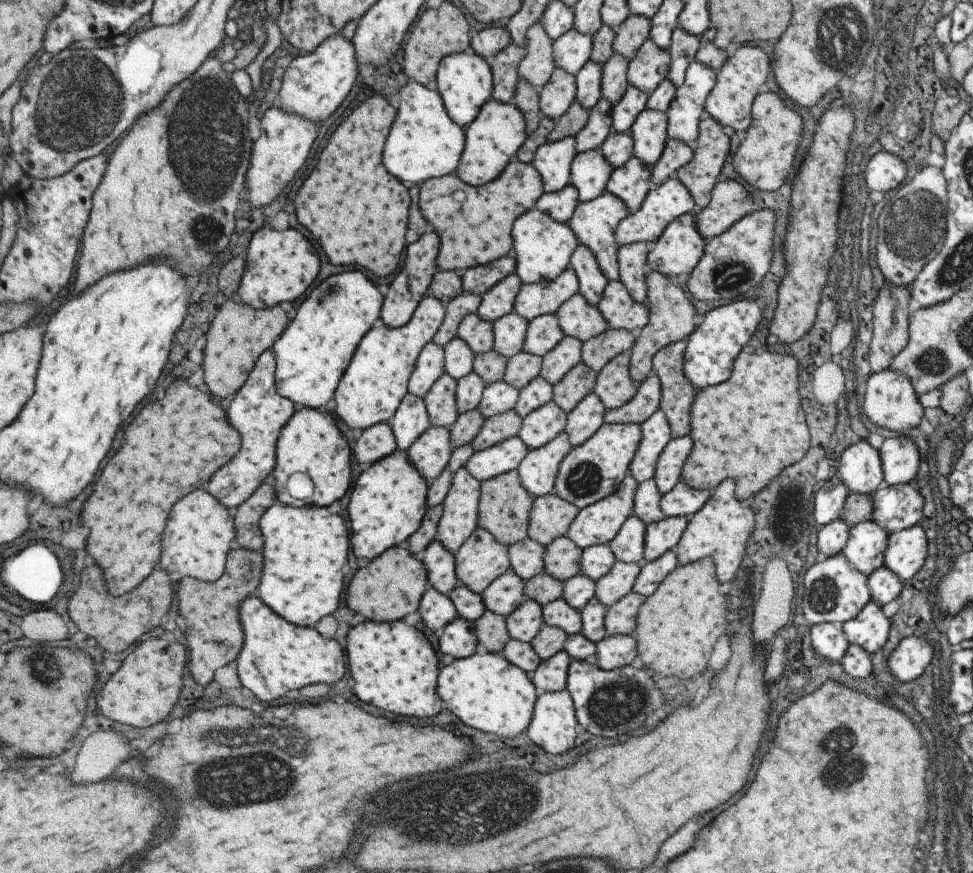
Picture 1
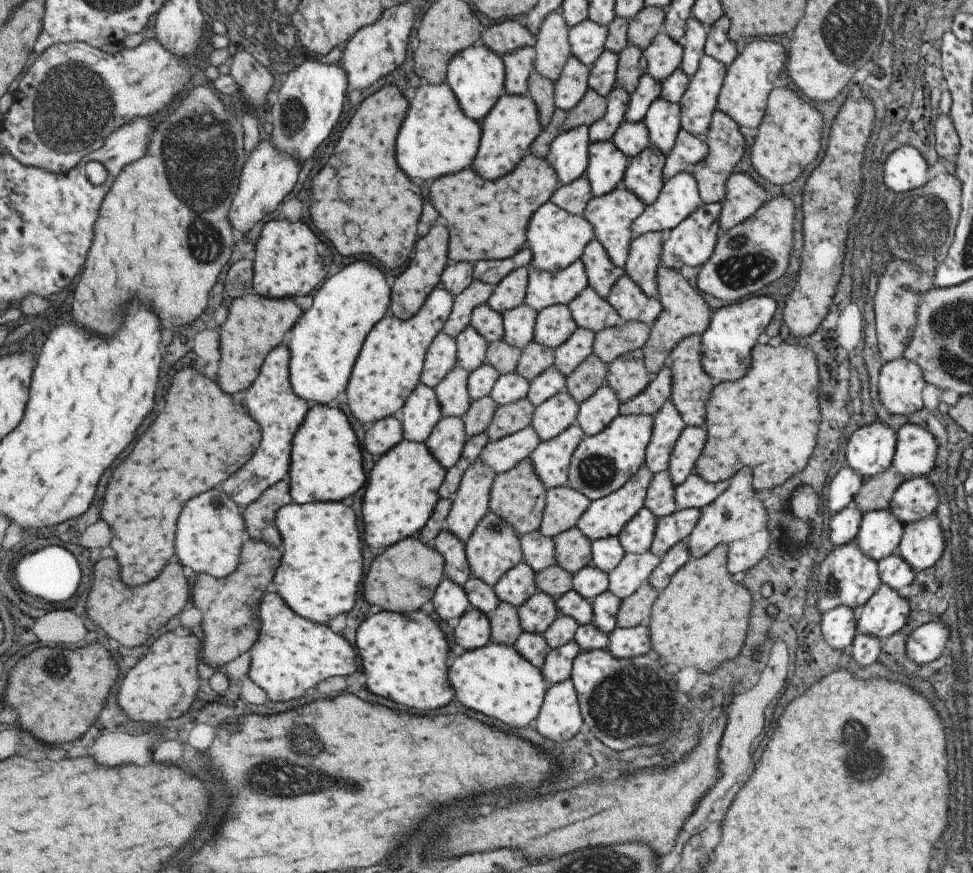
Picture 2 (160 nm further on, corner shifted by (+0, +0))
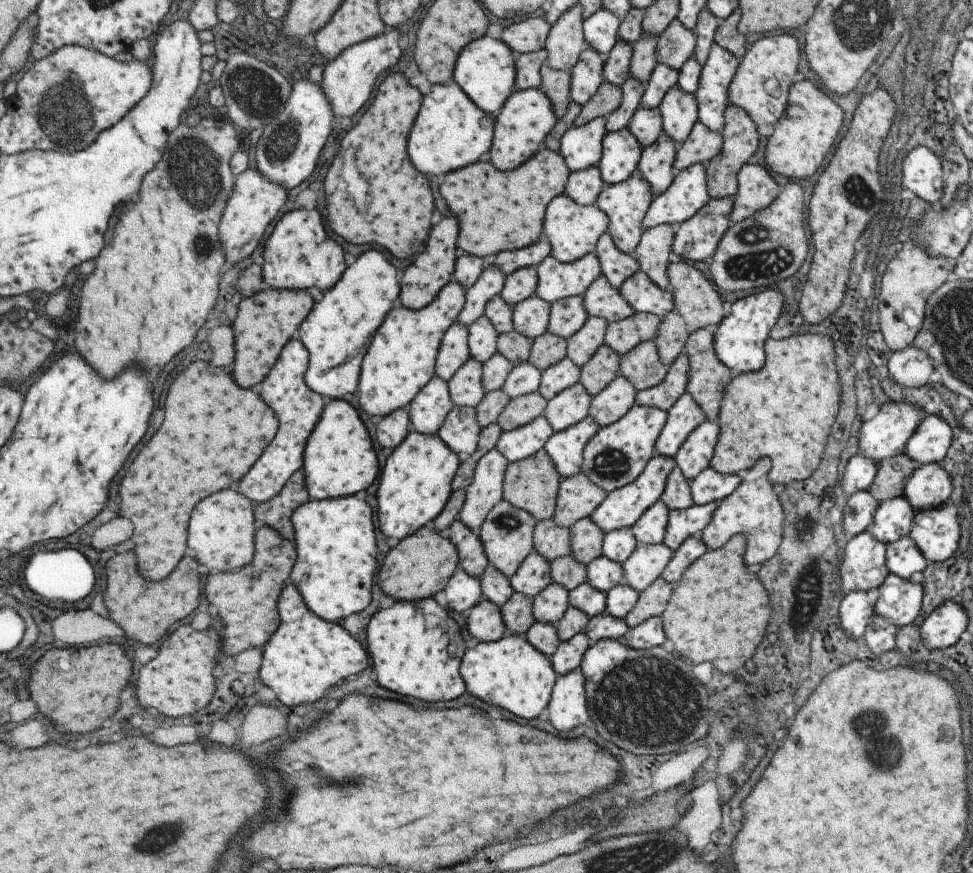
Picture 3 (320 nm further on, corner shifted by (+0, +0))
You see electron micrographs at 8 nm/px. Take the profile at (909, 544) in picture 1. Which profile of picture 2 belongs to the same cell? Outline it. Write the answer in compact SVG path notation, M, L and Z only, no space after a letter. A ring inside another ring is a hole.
M934 514L902 526L899 553L916 573L933 566L941 556L945 540Z

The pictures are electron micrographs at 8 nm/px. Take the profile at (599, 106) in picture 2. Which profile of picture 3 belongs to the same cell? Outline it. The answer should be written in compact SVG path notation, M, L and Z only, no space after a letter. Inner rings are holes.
M602 81L595 94L580 107L579 114L573 120L573 127L583 126L598 117L606 117L619 107L620 101L620 88Z

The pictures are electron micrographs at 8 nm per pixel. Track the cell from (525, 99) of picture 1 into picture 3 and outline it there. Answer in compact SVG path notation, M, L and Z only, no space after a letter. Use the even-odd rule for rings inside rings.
M545 63L539 68L540 86L539 92L547 96L551 102L551 112L555 120L563 117L567 111L569 100L569 72L553 70Z

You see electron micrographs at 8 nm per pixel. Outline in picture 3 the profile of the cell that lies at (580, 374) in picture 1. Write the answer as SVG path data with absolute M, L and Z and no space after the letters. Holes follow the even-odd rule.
M603 344L597 348L585 364L580 366L578 381L591 396L595 396L619 374L619 363L620 355L609 348L609 345Z

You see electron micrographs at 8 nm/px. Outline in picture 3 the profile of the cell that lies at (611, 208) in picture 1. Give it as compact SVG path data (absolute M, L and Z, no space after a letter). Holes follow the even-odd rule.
M633 174L624 181L603 185L597 195L595 205L597 205L608 216L607 233L611 235L613 244L624 253L630 255L634 252L642 232L642 218L649 208L654 194L649 183L639 174Z

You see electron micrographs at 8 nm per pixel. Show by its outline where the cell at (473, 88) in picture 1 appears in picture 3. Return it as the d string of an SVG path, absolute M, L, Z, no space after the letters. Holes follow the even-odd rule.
M484 35L469 42L459 52L451 78L479 110L483 110L485 114L497 114L505 100L514 91L514 54L501 40Z

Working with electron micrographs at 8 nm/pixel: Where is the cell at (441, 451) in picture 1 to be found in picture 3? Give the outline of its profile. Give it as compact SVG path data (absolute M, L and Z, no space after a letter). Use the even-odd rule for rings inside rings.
M453 405L436 434L462 462L476 449L480 430L473 407Z

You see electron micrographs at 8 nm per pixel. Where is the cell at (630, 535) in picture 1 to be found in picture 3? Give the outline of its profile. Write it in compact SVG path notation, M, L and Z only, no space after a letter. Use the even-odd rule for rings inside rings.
M661 501L653 503L630 526L637 546L662 542L668 523L669 509Z

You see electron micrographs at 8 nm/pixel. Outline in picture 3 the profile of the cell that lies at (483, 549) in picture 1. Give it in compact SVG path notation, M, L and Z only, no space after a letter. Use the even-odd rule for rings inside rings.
M501 499L495 506L492 506L477 534L483 545L488 564L491 563L492 567L504 574L504 577L509 578L515 574L525 555L534 550L532 532L536 522L526 510L517 508L506 500Z

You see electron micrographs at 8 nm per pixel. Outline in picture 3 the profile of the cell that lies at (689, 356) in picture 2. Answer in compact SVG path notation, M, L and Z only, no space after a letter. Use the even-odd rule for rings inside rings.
M708 327L693 331L688 336L683 350L687 355L689 365L686 391L701 407L701 410L706 414L706 420L709 421L717 420L723 390L732 376L731 372L723 366L723 363L714 353L712 334L712 329Z

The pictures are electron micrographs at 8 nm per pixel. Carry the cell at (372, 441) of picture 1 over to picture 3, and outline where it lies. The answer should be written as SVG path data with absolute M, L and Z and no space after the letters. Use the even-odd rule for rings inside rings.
M405 408L394 410L381 417L376 424L375 438L383 448L395 448L411 429Z

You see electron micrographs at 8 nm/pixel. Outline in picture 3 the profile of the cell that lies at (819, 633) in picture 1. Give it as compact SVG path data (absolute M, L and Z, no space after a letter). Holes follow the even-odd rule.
M847 592L835 606L839 612L841 628L849 632L853 636L851 638L860 641L866 624L873 616L873 606L867 600L867 592Z

